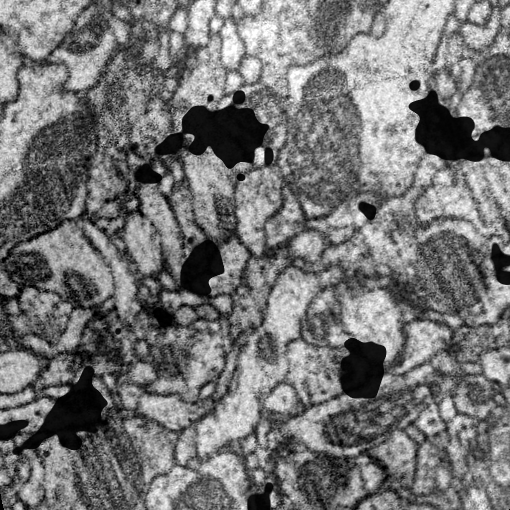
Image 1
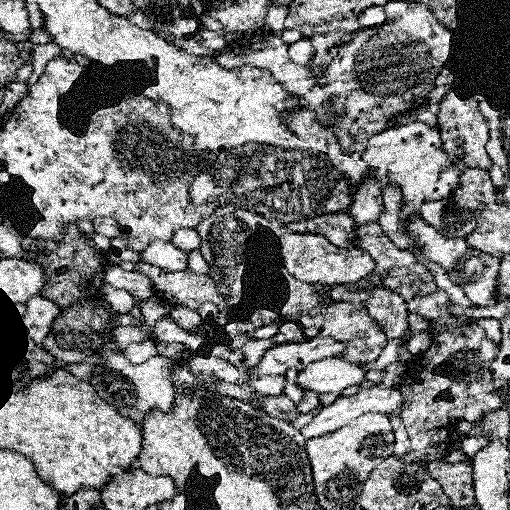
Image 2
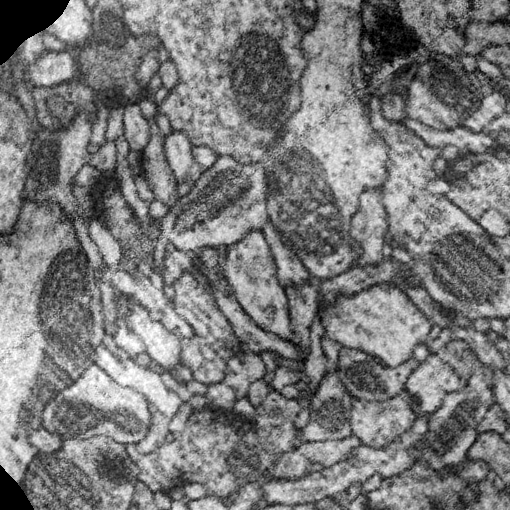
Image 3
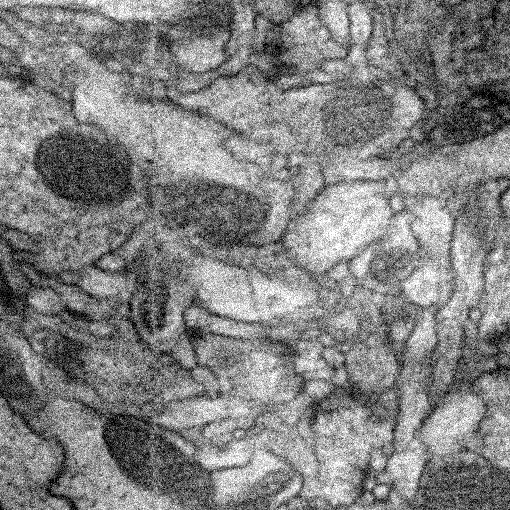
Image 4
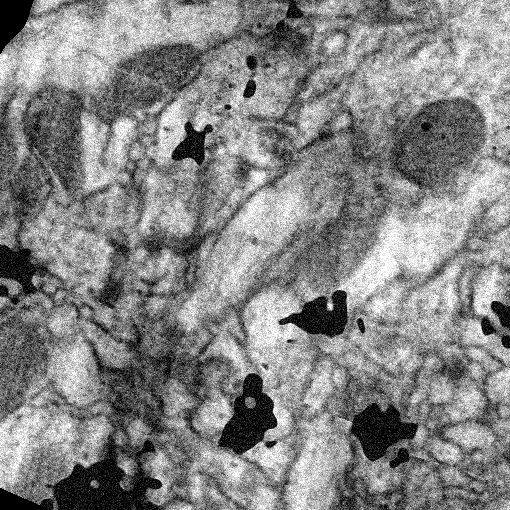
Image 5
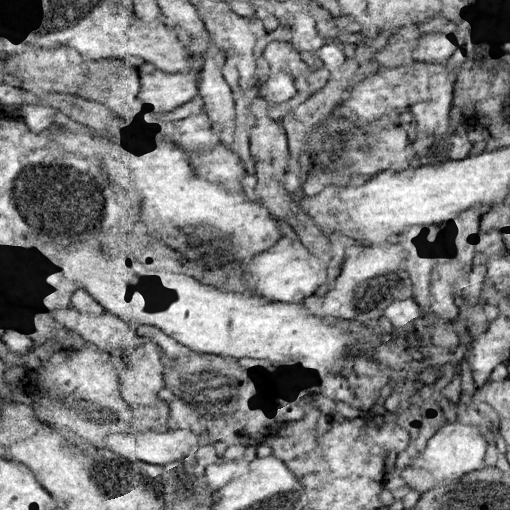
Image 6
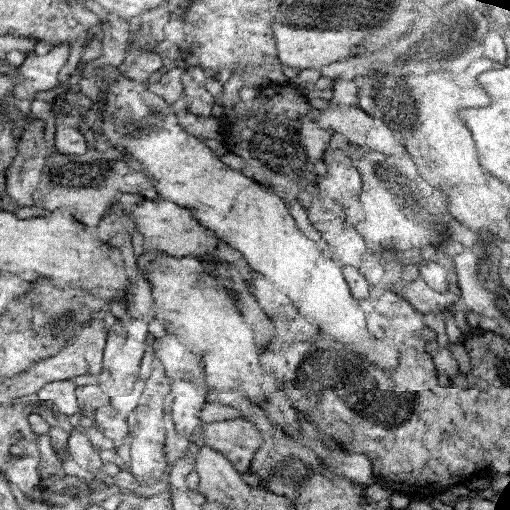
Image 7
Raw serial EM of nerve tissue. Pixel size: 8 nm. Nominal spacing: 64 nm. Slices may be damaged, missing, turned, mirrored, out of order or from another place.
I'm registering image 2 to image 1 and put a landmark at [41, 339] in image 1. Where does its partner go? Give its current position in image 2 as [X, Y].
[418, 492]

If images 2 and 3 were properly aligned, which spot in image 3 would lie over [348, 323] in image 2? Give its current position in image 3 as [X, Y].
[217, 338]

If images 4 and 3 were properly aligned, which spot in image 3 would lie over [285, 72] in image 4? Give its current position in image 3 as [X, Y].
[460, 184]

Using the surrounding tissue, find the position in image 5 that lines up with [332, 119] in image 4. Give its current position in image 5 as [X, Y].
[375, 387]

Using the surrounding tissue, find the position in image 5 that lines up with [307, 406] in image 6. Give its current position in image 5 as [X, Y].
[144, 236]

